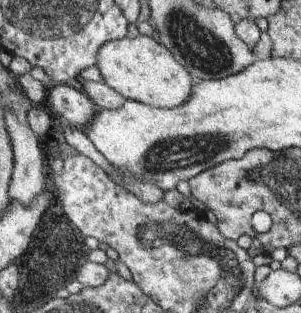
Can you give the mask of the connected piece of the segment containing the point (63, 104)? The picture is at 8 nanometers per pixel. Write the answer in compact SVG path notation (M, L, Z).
M58 84L48 90L48 95L44 105L50 111L52 117L58 117L63 126L70 124L72 127L85 131L85 127L98 111L95 103L84 93L67 84Z

